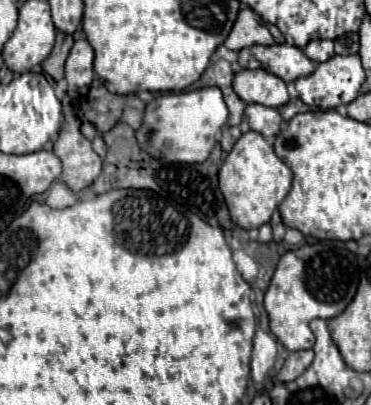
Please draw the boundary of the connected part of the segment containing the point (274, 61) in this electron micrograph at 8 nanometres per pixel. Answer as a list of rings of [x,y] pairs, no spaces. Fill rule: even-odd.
[[[274,43],[268,47],[252,45],[250,49],[242,49],[238,55],[244,69],[266,69],[268,73],[280,77],[286,83],[308,77],[316,69],[316,63],[310,61],[302,53],[302,49],[286,43]]]

